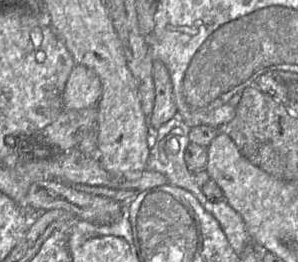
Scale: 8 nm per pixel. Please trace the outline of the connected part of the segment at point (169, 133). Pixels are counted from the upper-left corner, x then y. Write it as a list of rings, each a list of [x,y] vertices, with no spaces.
[[[180,115],[161,125],[157,130],[157,136],[151,141],[151,151],[147,163],[147,169],[162,173],[167,177],[168,184],[184,188],[192,192],[204,207],[204,194],[201,187],[195,182],[193,172],[189,171],[185,162],[185,150],[190,144],[189,132],[191,127],[188,126]]]

